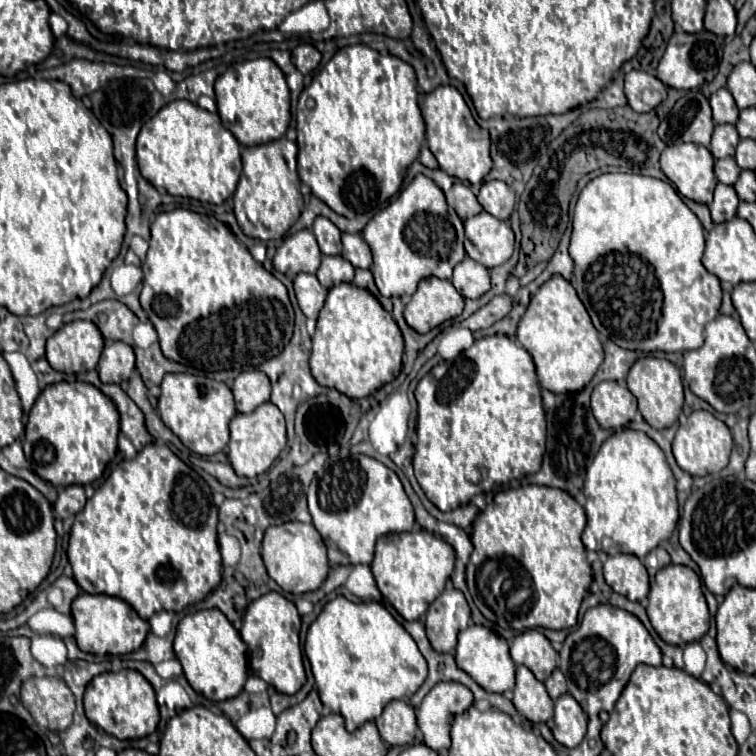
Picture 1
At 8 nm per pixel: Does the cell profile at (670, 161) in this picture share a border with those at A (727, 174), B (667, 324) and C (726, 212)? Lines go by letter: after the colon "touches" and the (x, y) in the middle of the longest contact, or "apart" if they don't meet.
A: touches (713, 171)
B: touches (676, 189)
C: touches (713, 193)

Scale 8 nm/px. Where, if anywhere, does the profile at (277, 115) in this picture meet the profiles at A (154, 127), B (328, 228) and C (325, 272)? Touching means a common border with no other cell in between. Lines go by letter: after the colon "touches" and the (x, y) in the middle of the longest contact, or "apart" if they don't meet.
A: touches (228, 130)
B: apart
C: apart

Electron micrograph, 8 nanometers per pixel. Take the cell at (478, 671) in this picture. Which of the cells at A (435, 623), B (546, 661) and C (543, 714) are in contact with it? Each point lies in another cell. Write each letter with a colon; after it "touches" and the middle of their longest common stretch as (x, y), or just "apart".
A: touches (456, 642)
B: touches (511, 655)
C: touches (514, 679)

